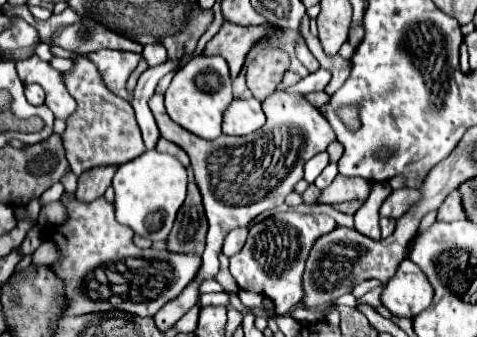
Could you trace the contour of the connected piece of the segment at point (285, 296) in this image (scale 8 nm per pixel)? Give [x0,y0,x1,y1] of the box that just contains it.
[231,211,337,315]

